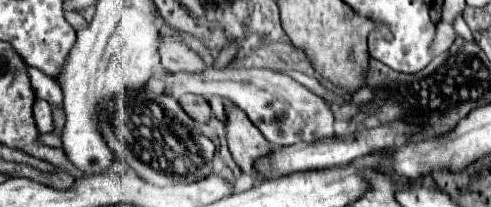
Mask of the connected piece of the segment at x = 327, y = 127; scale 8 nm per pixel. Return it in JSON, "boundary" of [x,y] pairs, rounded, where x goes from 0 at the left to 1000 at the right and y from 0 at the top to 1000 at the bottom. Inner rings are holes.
{"boundary":[[[420,329],[420,348],[403,367],[379,357],[342,357],[334,386],[338,425],[371,415],[379,444],[411,454],[411,464],[452,464],[497,531],[497,551],[513,580],[513,599],[550,676],[558,705],[595,705],[607,686],[640,686],[680,647],[680,560],[664,493],[631,444],[623,415],[603,396],[599,377],[554,348],[554,338],[501,338],[501,329]]]}

